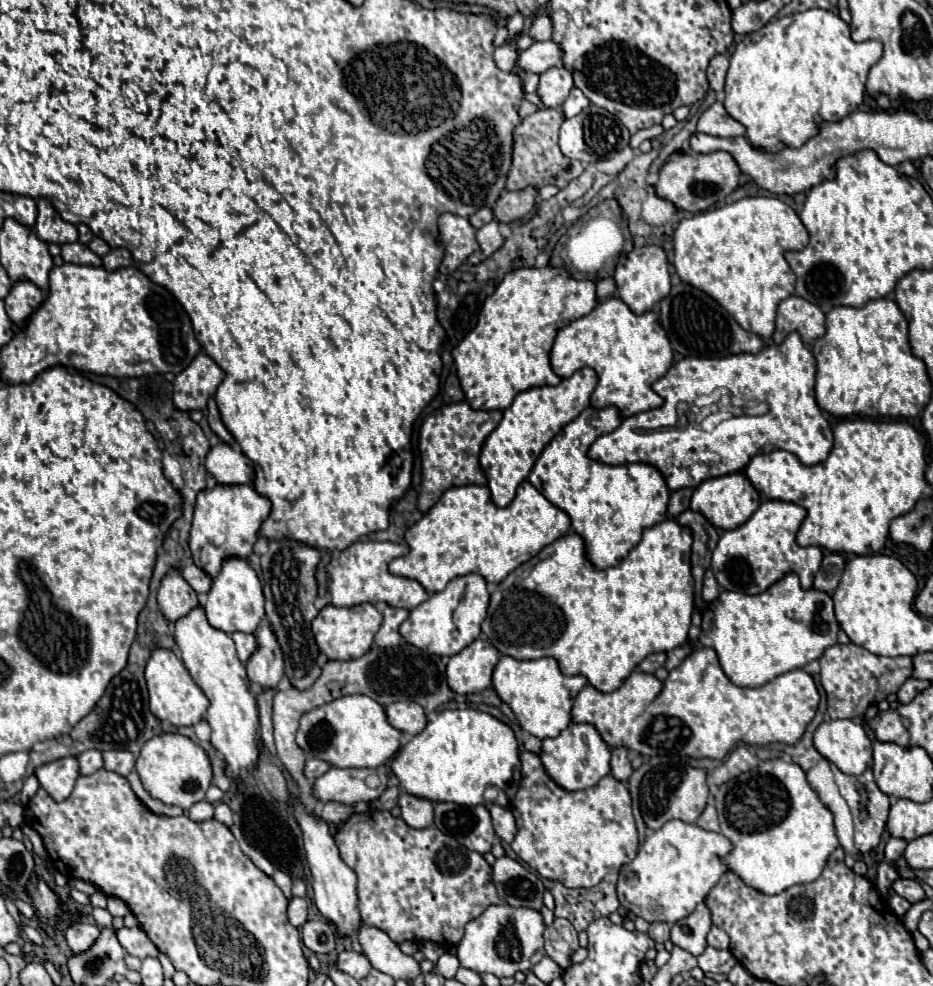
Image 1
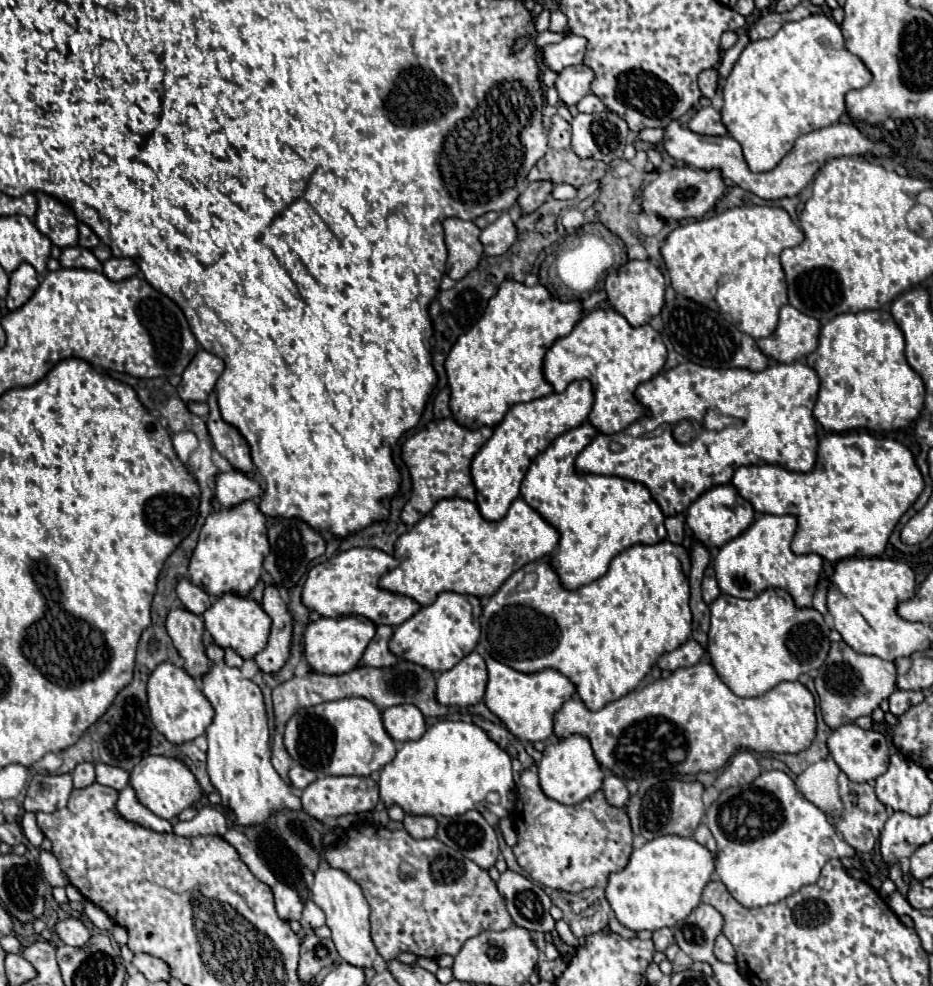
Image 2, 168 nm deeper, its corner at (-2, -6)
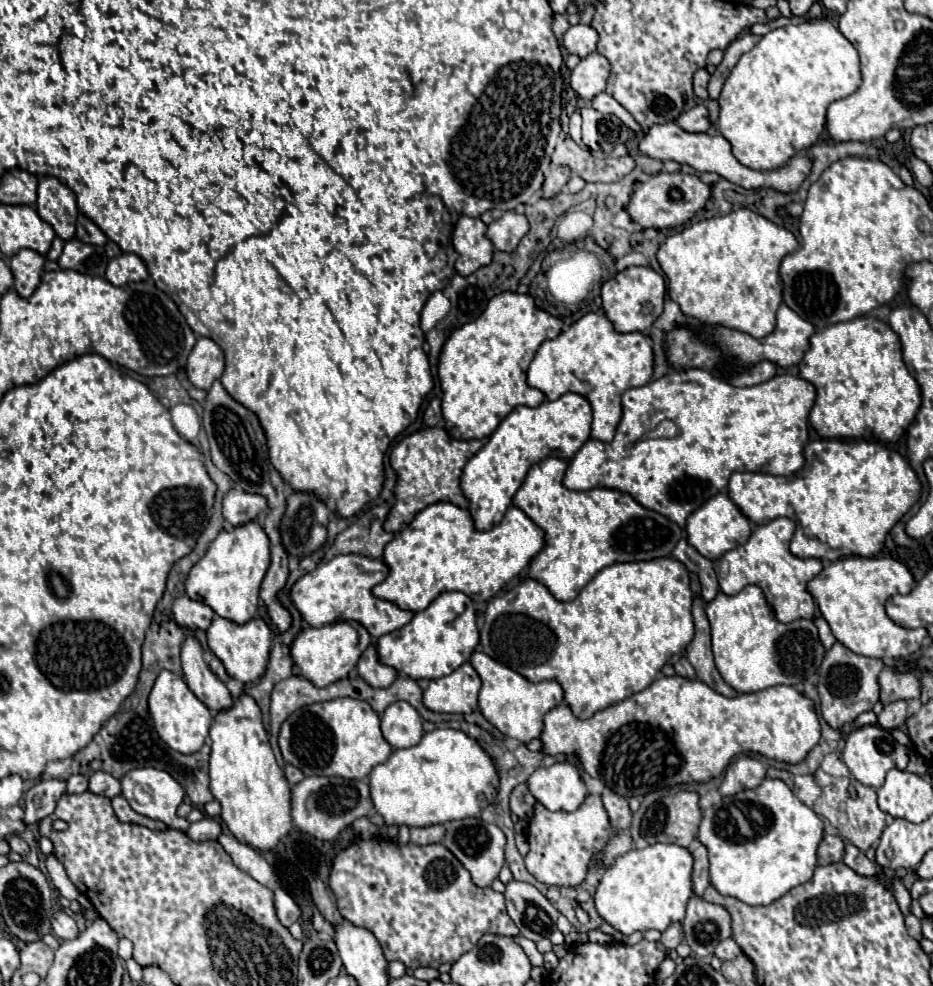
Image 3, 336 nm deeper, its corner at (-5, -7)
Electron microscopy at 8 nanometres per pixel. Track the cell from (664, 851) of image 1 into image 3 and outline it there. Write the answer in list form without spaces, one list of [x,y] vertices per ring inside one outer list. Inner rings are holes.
[[[654,844],[644,850],[630,850],[618,856],[600,876],[594,892],[594,906],[602,920],[616,932],[666,930],[672,922],[684,920],[686,904],[692,896],[692,854],[676,844]]]

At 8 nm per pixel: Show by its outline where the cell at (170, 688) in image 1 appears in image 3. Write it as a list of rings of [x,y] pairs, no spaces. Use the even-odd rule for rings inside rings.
[[[162,670],[154,682],[154,688],[148,696],[148,712],[154,720],[158,736],[180,754],[194,754],[202,748],[212,726],[212,712],[192,694],[186,682],[170,670]]]

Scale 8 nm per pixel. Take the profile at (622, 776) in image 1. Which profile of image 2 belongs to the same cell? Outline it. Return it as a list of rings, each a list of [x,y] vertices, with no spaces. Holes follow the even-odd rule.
[[[607,773],[605,781],[603,781],[603,791],[605,791],[607,801],[615,807],[625,807],[629,801],[629,791],[627,791],[623,779],[613,773]]]

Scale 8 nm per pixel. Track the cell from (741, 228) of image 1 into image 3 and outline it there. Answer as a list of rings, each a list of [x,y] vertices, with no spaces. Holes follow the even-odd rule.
[[[740,208],[726,216],[696,222],[674,236],[668,236],[658,248],[656,260],[668,278],[668,296],[680,306],[684,316],[692,316],[702,324],[720,324],[754,338],[764,338],[774,330],[776,310],[782,302],[782,284],[778,276],[780,262],[796,248],[798,240],[792,232],[748,208]]]

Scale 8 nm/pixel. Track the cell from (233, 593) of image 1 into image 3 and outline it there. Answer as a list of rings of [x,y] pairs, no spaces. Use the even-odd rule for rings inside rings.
[[[214,616],[210,628],[206,630],[208,636],[208,646],[214,652],[214,656],[224,664],[228,676],[234,680],[248,684],[264,676],[266,666],[268,666],[268,654],[270,654],[270,644],[272,644],[272,630],[264,620],[250,620],[248,624],[234,624],[226,618]]]

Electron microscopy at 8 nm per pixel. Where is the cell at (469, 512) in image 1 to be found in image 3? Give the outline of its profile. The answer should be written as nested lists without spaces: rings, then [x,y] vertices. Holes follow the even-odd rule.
[[[450,502],[430,504],[428,508],[424,508],[424,512],[418,512],[414,516],[414,520],[412,520],[412,524],[408,524],[408,528],[404,528],[392,542],[386,544],[382,560],[388,566],[388,578],[384,582],[376,584],[372,588],[372,594],[396,604],[402,610],[408,610],[408,612],[420,612],[420,610],[428,608],[428,604],[440,592],[448,592],[448,590],[464,592],[472,602],[488,602],[490,598],[498,596],[510,584],[510,580],[520,576],[528,568],[530,560],[542,548],[544,548],[544,532],[520,508],[510,506],[500,524],[496,524],[488,532],[480,532],[470,522],[470,514],[466,510],[462,510]]]

